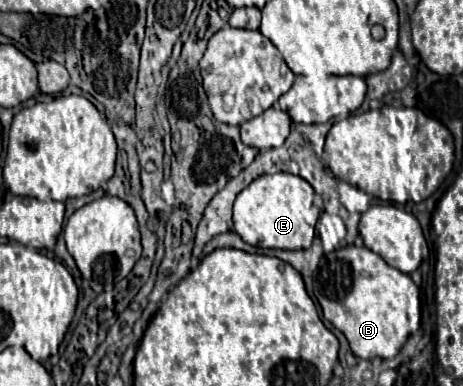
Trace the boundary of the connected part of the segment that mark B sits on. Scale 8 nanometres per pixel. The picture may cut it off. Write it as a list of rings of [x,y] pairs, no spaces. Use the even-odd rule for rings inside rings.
[[[346,246],[338,248],[330,254],[324,254],[320,260],[318,270],[314,272],[314,296],[318,304],[322,306],[322,314],[326,320],[330,320],[350,342],[352,352],[358,358],[372,360],[372,358],[384,358],[390,360],[394,358],[400,348],[406,344],[406,340],[415,334],[421,326],[422,314],[418,312],[421,304],[418,296],[418,286],[413,282],[411,276],[392,268],[390,264],[384,262],[382,256],[368,248],[356,248],[356,246]]]

